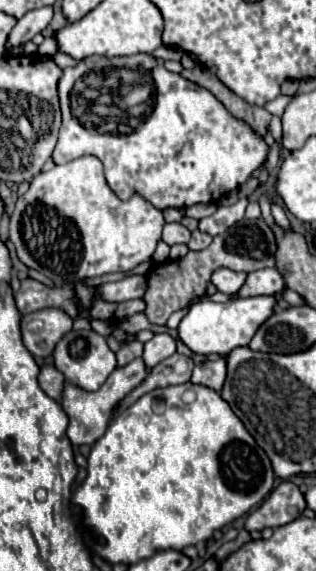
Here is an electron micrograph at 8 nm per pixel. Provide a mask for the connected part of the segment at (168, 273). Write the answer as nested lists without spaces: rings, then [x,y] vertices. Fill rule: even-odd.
[[[244,218],[238,224],[234,224],[230,230],[214,236],[212,244],[206,250],[188,252],[180,260],[168,260],[156,264],[148,274],[148,290],[142,296],[142,300],[146,302],[144,314],[150,320],[150,324],[156,326],[166,324],[172,312],[196,304],[208,292],[212,270],[230,268],[234,272],[254,272],[260,268],[274,268],[274,266],[276,266],[274,232],[268,228],[268,224],[262,218],[258,220]]]

